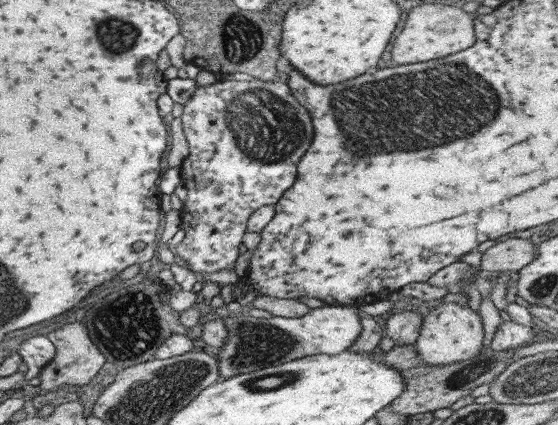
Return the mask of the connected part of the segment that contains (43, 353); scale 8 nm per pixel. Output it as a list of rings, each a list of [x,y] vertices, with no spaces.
[[[35,335],[22,341],[17,346],[16,353],[27,366],[24,374],[24,381],[27,382],[34,376],[38,376],[41,368],[53,358],[54,346],[45,335]]]

